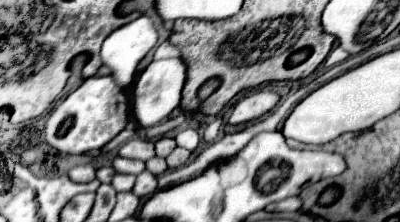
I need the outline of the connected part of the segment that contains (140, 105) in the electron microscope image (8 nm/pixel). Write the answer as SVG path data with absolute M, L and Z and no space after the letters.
M168 58L168 60L154 60L136 80L134 86L134 114L140 126L150 128L166 120L180 104L182 86L186 80L186 66L180 58Z

